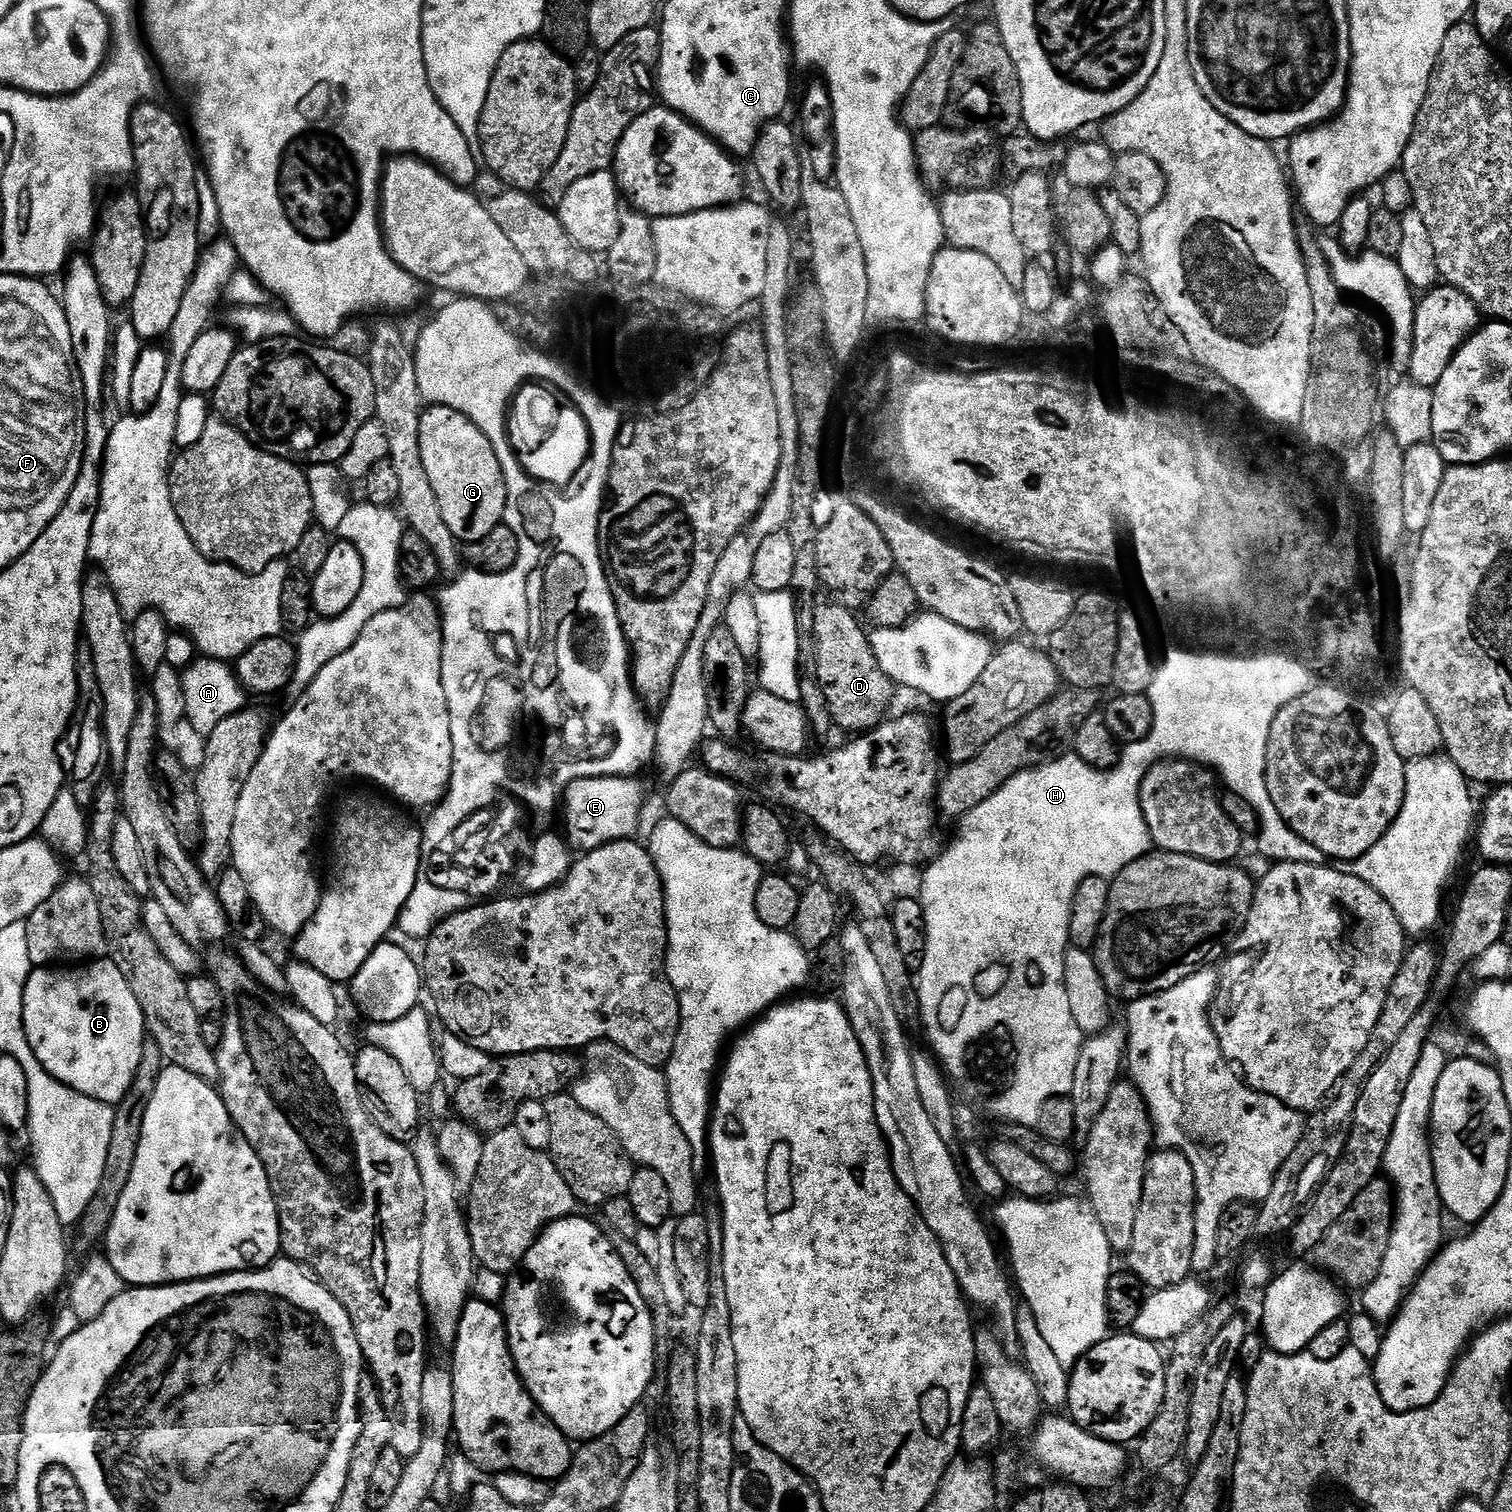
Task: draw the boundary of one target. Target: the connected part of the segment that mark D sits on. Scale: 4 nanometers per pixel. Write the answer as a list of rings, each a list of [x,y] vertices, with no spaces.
[[[817,603],[814,610],[813,666],[816,683],[826,698],[828,712],[837,729],[852,732],[848,734],[871,732],[889,715],[888,707],[892,704],[894,691],[892,679],[878,666],[869,635],[860,629],[857,613],[838,603],[827,603]]]

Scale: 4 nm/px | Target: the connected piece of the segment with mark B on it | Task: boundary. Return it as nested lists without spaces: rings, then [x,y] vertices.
[[[97,958],[91,962],[81,963],[79,966],[36,966],[33,967],[30,978],[24,987],[24,1025],[26,1038],[30,1042],[30,1050],[42,1062],[42,1066],[54,1079],[62,1082],[67,1088],[73,1088],[78,1094],[86,1094],[103,1104],[117,1105],[122,1098],[126,1098],[126,1090],[134,1082],[134,1074],[138,1070],[138,1062],[142,1058],[142,1046],[146,1039],[146,1025],[144,1015],[138,1006],[138,998],[134,998],[134,990],[130,990],[130,982],[122,978],[122,970],[114,966],[114,962],[107,958]]]

